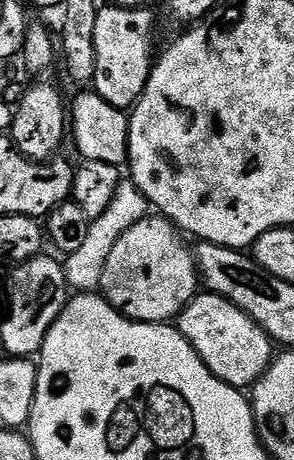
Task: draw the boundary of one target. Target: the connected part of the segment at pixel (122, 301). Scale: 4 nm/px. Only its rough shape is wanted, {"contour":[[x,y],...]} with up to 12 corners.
{"contour":[[179,229],[117,238],[102,295],[141,324],[174,321],[201,288]]}

